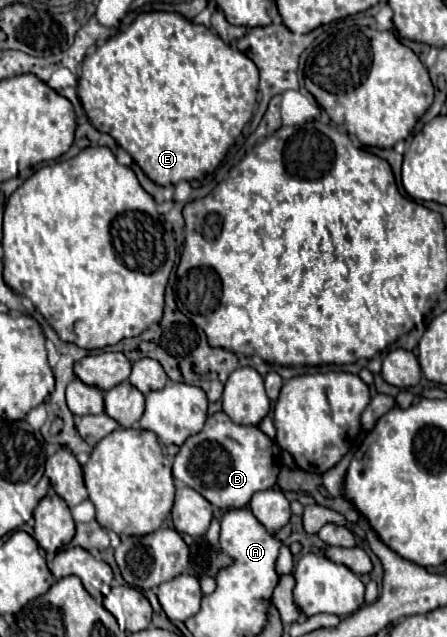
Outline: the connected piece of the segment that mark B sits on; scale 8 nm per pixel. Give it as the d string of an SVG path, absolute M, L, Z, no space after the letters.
M216 412L208 416L204 428L196 436L190 436L180 446L172 472L176 480L200 492L212 506L230 510L244 508L256 492L274 488L280 464L282 450L276 440L268 438L258 426L240 426L234 424L228 414Z

